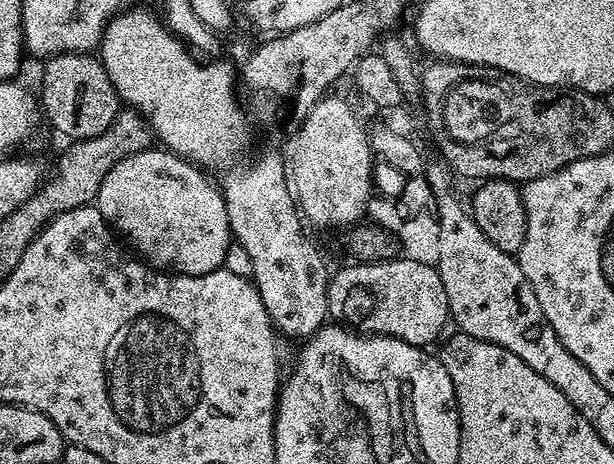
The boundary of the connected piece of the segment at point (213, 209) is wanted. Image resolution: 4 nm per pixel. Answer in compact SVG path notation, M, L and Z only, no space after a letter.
M150 148L119 160L103 176L95 205L110 227L146 263L169 272L203 276L224 267L231 241L225 195L205 177L204 169L172 150Z

